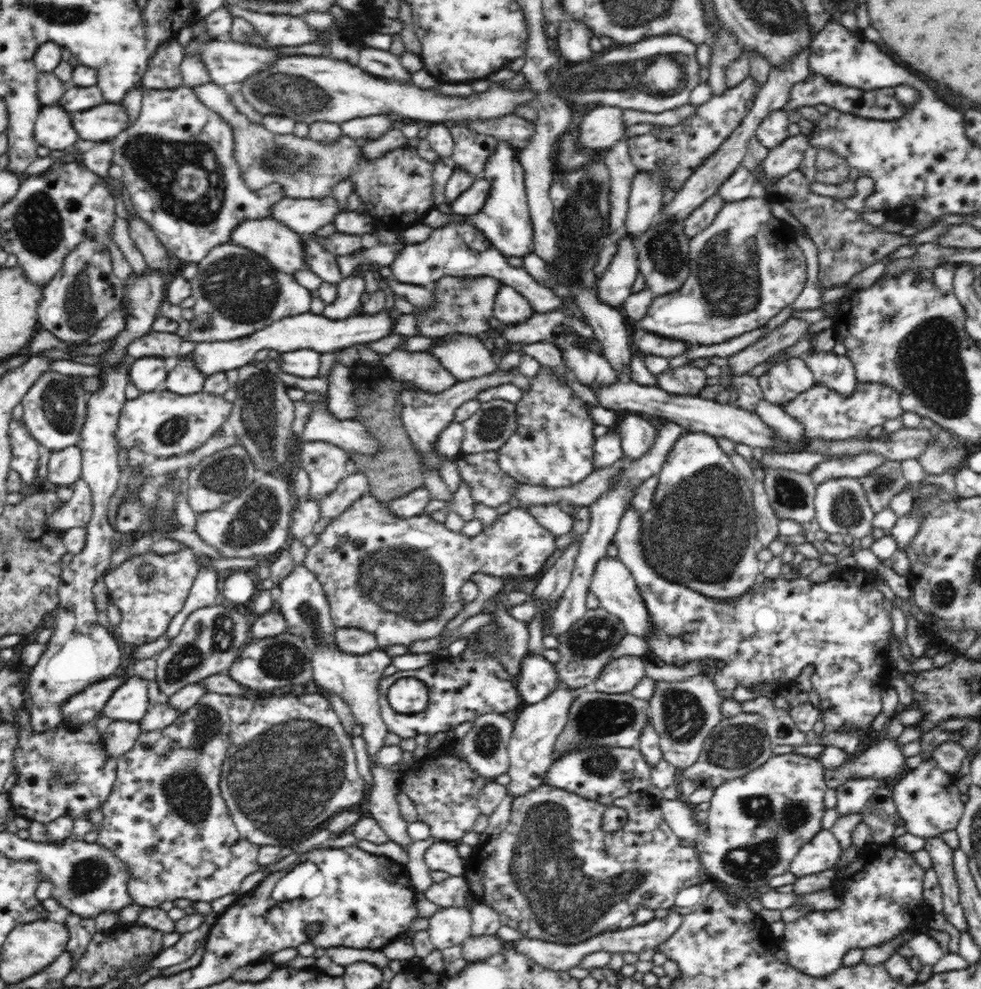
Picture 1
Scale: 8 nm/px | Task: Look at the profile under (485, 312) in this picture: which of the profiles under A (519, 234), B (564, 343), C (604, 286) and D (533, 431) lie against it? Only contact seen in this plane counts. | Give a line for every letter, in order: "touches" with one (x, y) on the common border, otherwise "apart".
A: apart
B: apart
C: apart
D: apart

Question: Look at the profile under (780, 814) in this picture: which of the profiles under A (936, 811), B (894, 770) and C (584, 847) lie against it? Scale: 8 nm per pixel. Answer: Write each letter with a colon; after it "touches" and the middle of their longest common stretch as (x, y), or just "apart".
A: apart
B: touches (823, 778)
C: touches (697, 854)

